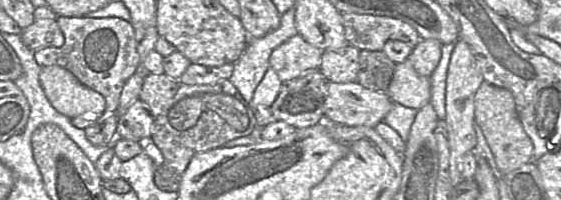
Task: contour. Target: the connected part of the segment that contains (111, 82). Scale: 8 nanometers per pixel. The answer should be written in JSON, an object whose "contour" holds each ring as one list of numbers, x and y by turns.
{"contour":[[58,16,57,25,64,35,61,47,45,47,34,51,41,66,58,65,70,71,86,87,102,94,106,101,103,113,88,112,71,118,71,123,81,129,92,125,101,117,118,114,120,95,125,82,140,68,134,26,118,17,90,18]]}

